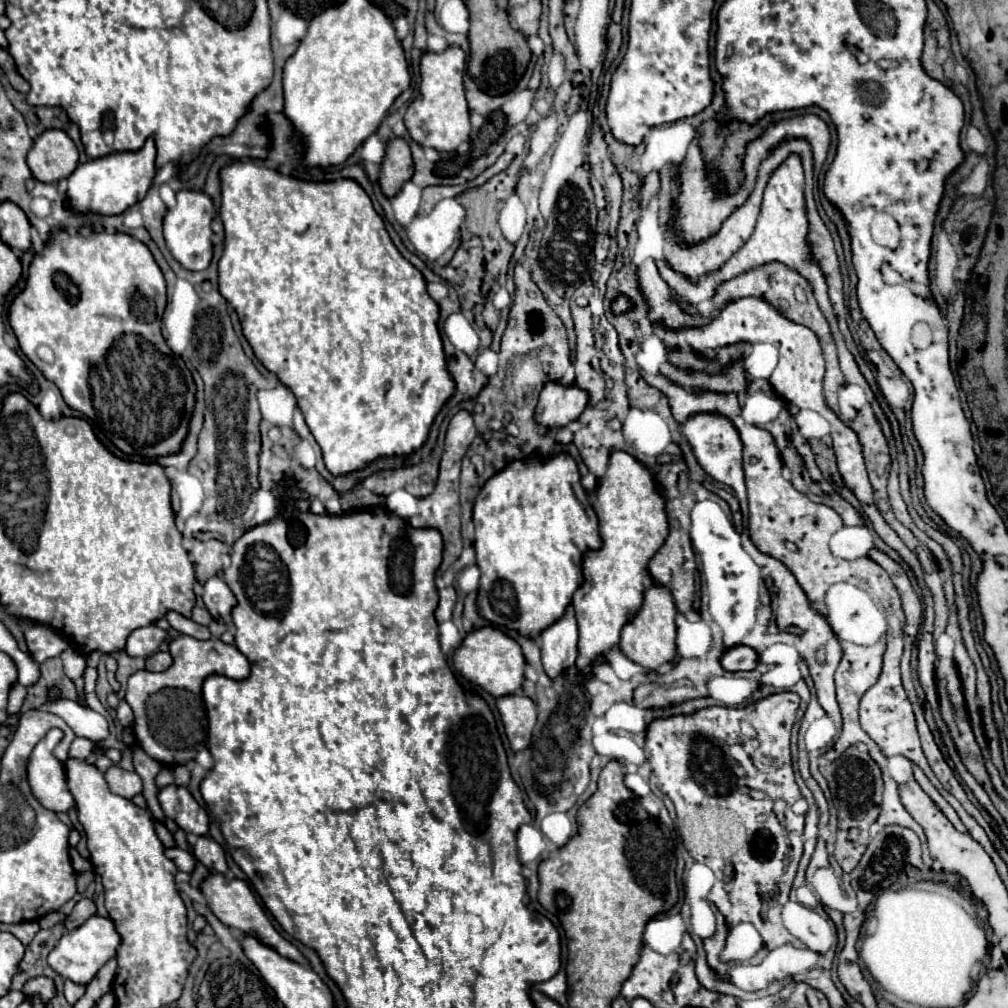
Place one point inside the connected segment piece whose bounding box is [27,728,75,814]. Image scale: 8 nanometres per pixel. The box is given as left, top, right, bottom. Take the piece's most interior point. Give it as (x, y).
(46, 776)

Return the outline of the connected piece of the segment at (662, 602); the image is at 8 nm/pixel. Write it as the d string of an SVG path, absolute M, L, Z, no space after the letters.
M653 584L649 590L645 590L643 604L641 604L639 612L635 614L635 618L631 620L631 624L627 624L627 628L623 628L621 652L631 662L635 662L647 670L657 670L659 666L673 662L675 654L677 654L675 652L675 636L677 636L675 614L677 614L677 608L673 604L671 592L659 584Z

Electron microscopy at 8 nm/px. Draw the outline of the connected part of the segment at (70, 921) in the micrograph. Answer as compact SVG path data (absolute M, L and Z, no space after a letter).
M83 898L83 900L79 900L79 902L75 904L75 910L65 918L65 926L67 926L67 930L73 930L73 928L81 926L87 918L91 918L91 916L95 916L95 914L97 914L95 902Z

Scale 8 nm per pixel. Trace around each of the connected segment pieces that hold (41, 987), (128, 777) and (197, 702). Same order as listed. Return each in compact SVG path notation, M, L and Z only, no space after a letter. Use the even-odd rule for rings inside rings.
M37 976L37 978L31 978L31 980L25 984L23 992L27 992L27 994L41 994L43 1002L47 1002L47 1000L55 994L53 980L51 980L51 978L47 978L47 976Z
M115 764L105 772L105 780L107 780L111 792L115 792L115 794L119 794L119 796L123 796L127 800L131 800L143 788L141 778L135 772L127 772L127 770L123 770L123 768L115 766Z
M179 636L169 644L169 652L173 656L173 666L165 672L139 670L133 674L127 682L125 700L135 714L133 736L137 744L159 764L177 768L191 762L207 744L207 718L201 696L203 680L211 674L221 674L231 680L245 680L251 666L235 646L217 638L195 640L191 636ZM169 692L181 692L181 696L169 696Z

